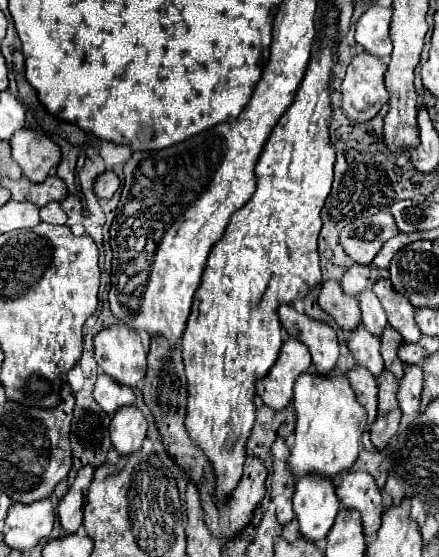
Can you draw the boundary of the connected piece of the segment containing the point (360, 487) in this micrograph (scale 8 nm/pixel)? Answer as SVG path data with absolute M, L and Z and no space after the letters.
M347 474L337 486L337 496L343 506L355 508L363 518L363 534L365 538L373 536L381 528L381 492L371 474Z

